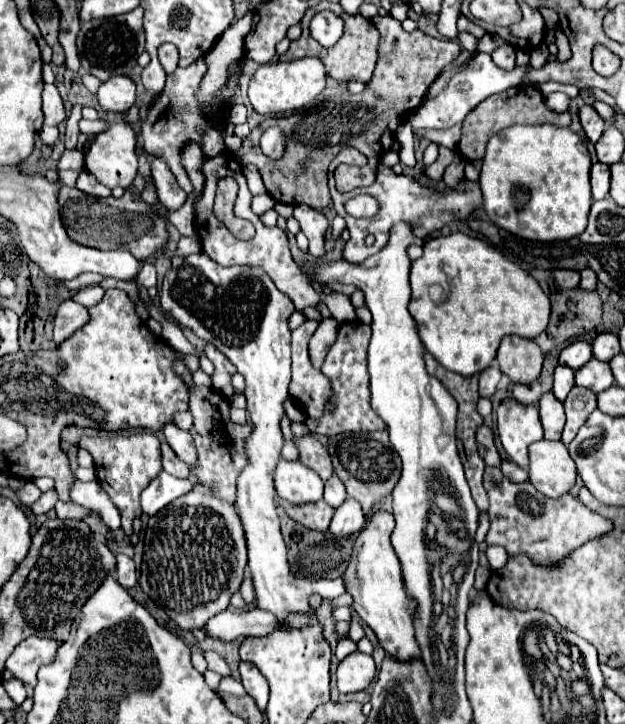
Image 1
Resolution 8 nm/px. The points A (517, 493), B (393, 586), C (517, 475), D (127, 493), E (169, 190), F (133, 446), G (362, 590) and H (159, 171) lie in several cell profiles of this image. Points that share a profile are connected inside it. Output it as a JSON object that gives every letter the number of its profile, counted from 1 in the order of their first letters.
{"A":1,"B":2,"C":3,"D":4,"E":5,"F":4,"G":2,"H":5}

